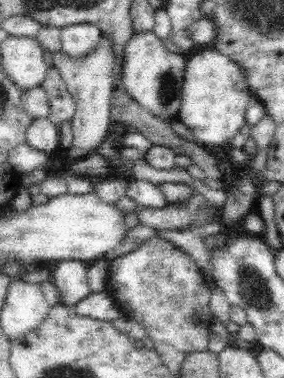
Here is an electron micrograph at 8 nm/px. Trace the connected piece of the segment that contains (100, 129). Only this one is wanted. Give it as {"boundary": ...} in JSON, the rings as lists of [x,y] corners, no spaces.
{"boundary":[[[102,33],[98,44],[88,54],[66,59],[64,54],[53,53],[52,57],[54,67],[76,103],[76,112],[72,117],[73,142],[69,152],[69,159],[73,163],[73,160],[79,160],[81,155],[92,151],[105,141],[105,135],[109,133],[110,97],[114,88],[115,67],[117,67],[115,50],[111,38]]]}

